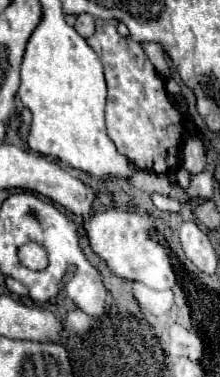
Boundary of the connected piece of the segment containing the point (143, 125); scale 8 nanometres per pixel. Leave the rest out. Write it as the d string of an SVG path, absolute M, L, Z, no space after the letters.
M99 23L93 37L87 39L89 47L99 55L99 59L105 65L105 79L107 79L107 135L117 145L117 151L127 157L137 169L157 173L157 175L169 175L175 173L181 167L181 153L179 143L183 143L183 137L187 133L187 99L173 97L167 87L165 79L159 75L155 65L149 61L147 53L143 51L143 45L139 41L133 41L131 37L121 37L117 27L113 23Z

